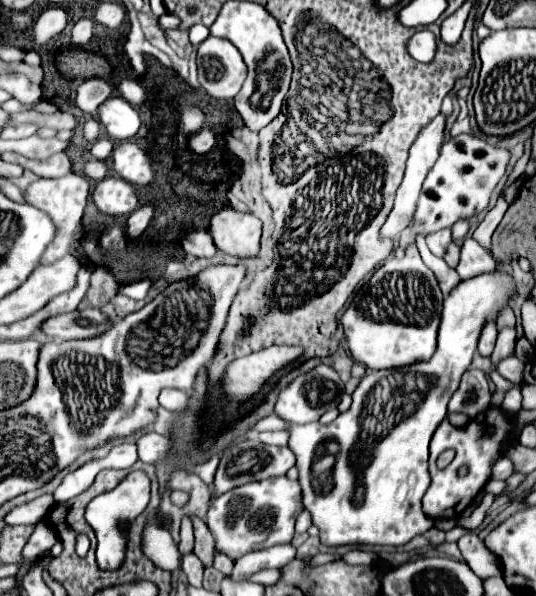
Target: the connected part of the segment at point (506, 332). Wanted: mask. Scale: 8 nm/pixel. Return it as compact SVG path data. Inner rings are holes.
M503 328L503 330L499 332L495 350L493 350L493 354L491 354L493 366L495 366L499 360L503 360L503 358L507 358L507 356L511 356L511 354L515 354L515 328Z

